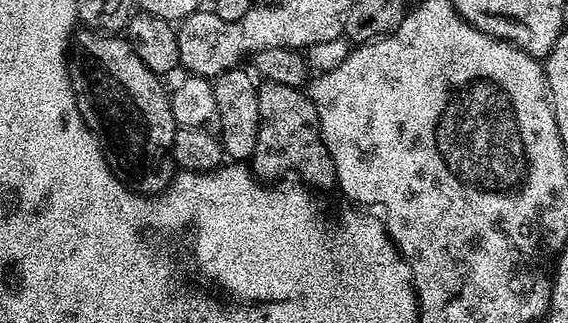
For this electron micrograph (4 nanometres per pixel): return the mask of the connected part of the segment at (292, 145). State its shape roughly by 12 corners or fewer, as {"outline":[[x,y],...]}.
{"outline":[[258,87],[253,175],[310,189],[337,172],[302,89]]}

